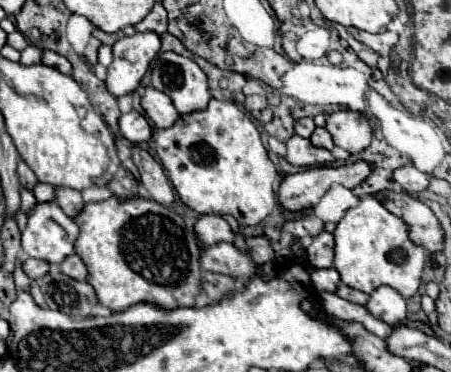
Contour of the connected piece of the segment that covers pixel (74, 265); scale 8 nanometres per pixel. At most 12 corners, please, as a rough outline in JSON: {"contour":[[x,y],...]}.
{"contour":[[76,253],[60,263],[64,275],[86,281],[86,265]]}

